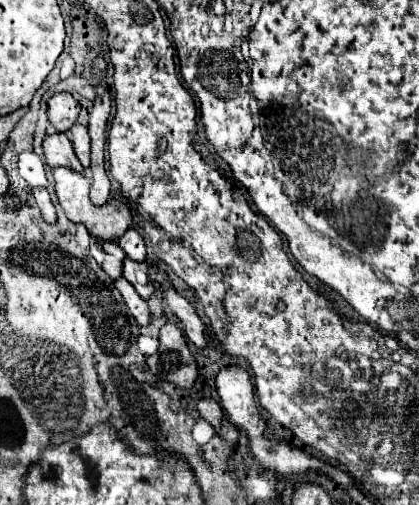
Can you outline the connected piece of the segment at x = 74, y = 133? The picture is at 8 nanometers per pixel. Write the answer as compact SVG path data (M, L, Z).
M76 123L70 131L68 131L70 139L72 139L72 145L74 145L74 151L80 159L80 163L84 165L84 169L90 167L90 135L88 135L88 129L80 123Z

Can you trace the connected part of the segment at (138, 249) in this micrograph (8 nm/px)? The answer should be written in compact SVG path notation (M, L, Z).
M130 227L120 239L118 239L118 245L126 251L126 255L132 259L132 261L144 261L146 259L146 247L144 247L144 239L140 237L140 233Z

